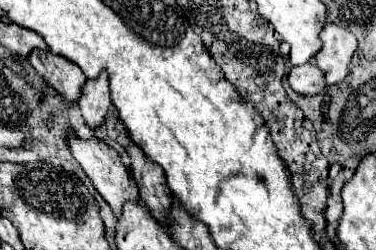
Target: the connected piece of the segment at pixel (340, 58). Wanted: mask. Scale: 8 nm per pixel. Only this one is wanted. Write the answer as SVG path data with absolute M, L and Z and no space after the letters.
M326 23L320 31L322 49L314 55L316 67L324 71L326 85L336 85L348 75L348 63L356 51L356 37L338 25Z

